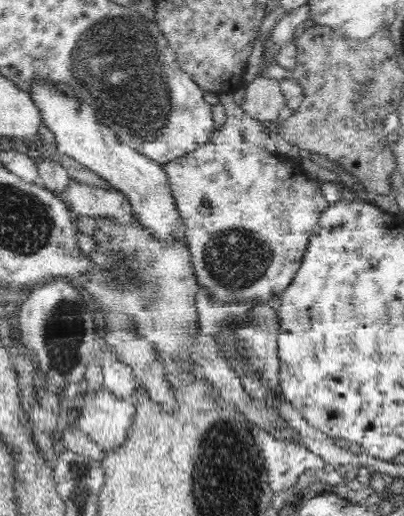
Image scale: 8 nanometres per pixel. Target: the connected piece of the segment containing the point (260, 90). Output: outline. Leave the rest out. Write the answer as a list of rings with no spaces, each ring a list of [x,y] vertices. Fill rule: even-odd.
[[[259,75],[248,83],[242,108],[250,118],[262,122],[279,119],[279,112],[284,107],[285,98],[278,80]]]

